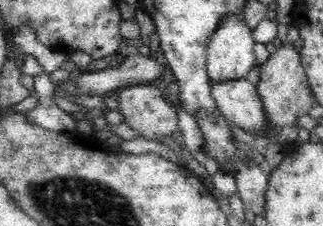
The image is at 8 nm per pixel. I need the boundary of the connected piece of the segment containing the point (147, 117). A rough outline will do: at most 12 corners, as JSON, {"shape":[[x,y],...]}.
{"shape":[[160,86],[122,90],[118,108],[149,140],[179,132],[177,112]]}

